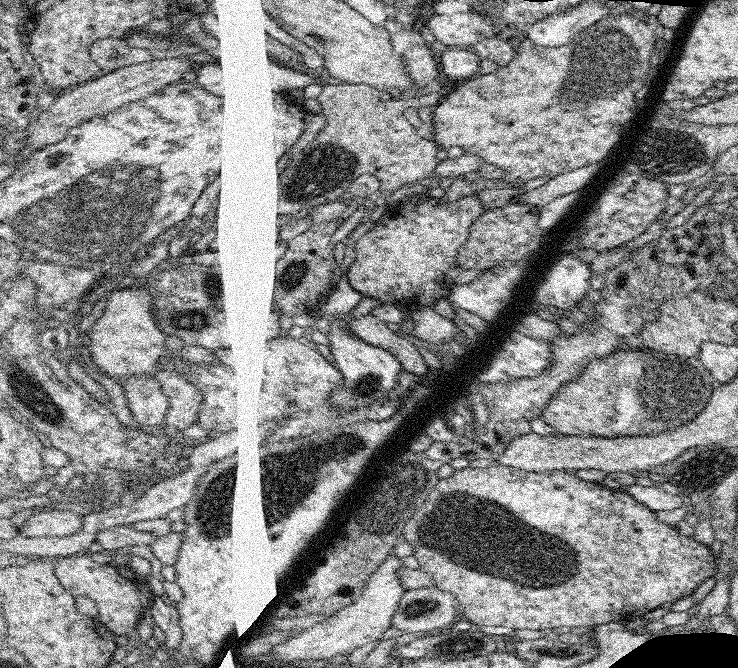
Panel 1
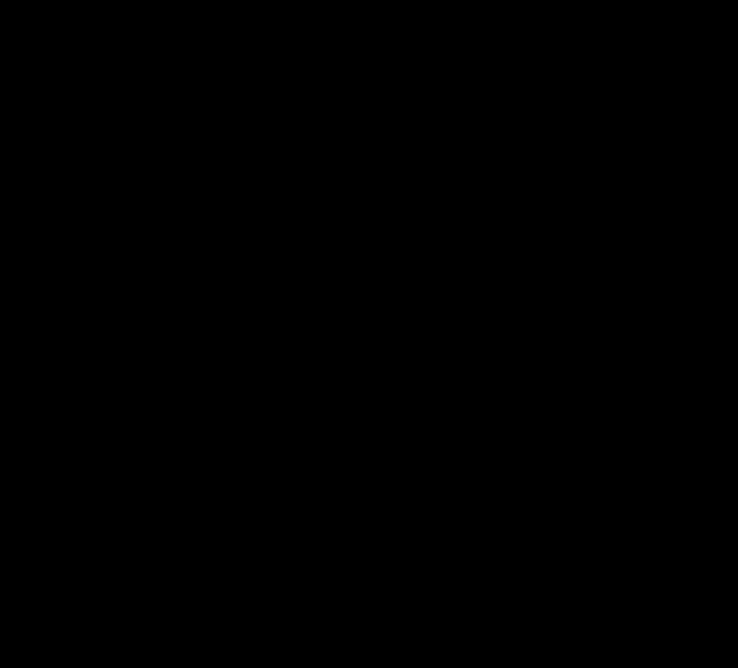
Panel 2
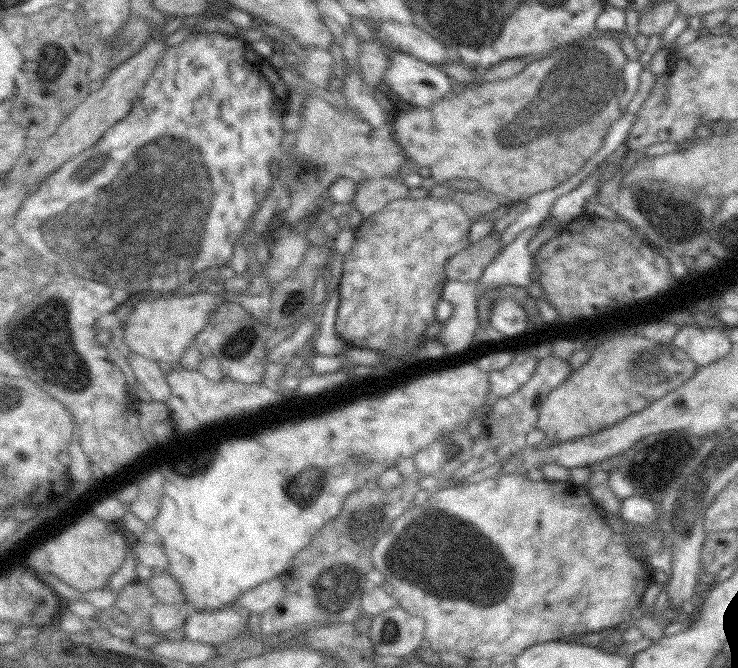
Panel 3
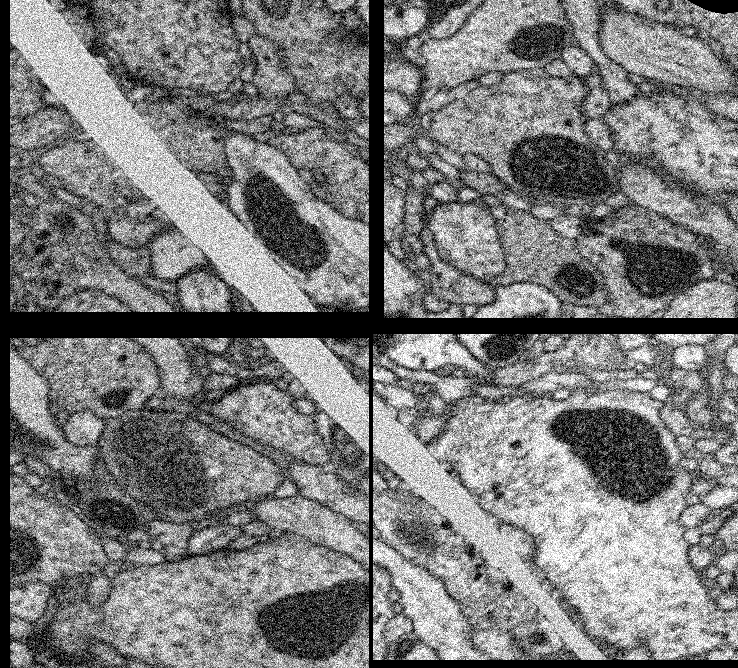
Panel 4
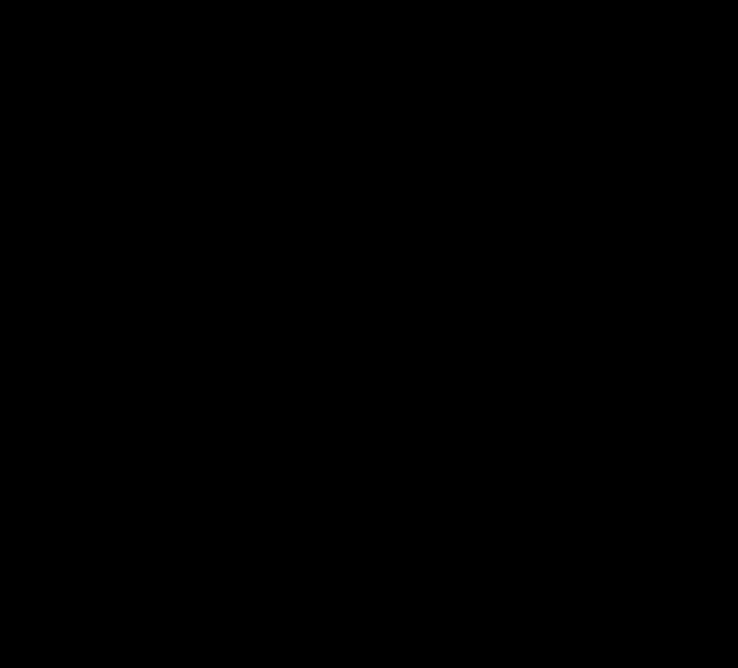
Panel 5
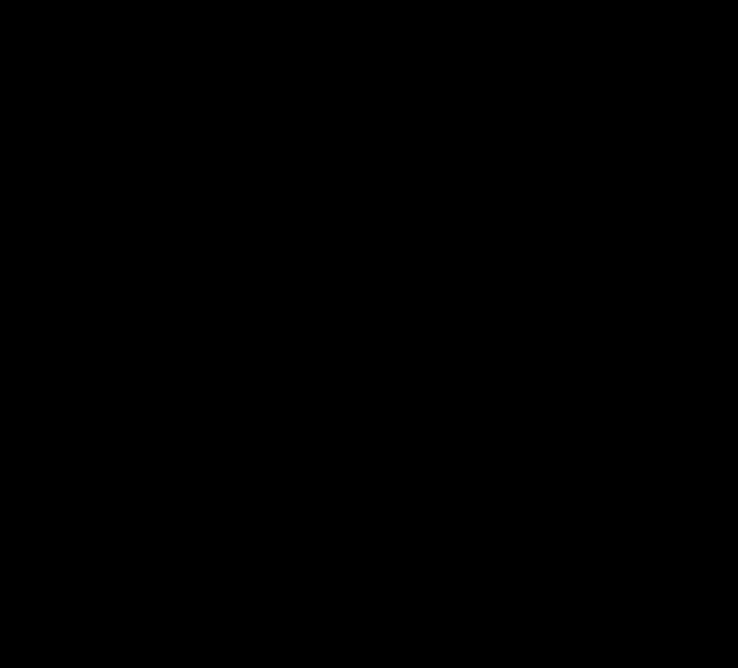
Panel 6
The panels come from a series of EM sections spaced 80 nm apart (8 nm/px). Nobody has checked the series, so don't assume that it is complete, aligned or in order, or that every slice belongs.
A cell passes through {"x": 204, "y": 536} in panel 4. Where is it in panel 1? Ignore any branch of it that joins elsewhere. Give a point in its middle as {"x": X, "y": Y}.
{"x": 656, "y": 499}

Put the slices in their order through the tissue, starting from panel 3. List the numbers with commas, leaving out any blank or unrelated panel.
3, 1, 4

